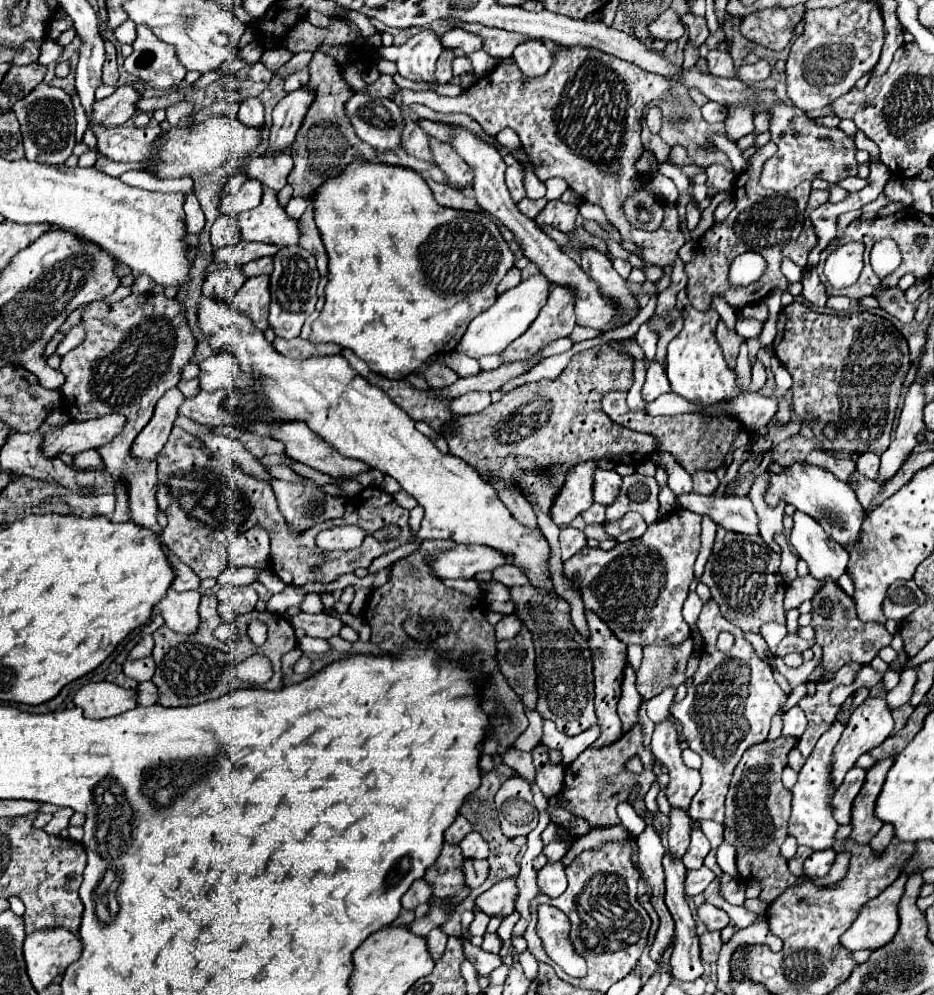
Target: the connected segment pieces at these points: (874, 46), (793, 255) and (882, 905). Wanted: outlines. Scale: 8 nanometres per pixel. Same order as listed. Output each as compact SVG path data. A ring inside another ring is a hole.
M849 1L833 9L817 9L805 13L805 33L797 37L789 51L785 75L787 97L803 111L819 109L851 91L867 71L871 71L881 55L883 21L875 1Z
M807 221L807 231L801 231L801 235L783 249L783 255L789 257L795 265L803 267L807 263L807 255L813 245L815 245L815 235L811 229L811 221Z
M901 873L893 885L889 885L879 897L871 899L861 907L859 917L841 935L841 945L849 951L857 949L879 949L887 945L899 927L897 903L905 889L905 875Z

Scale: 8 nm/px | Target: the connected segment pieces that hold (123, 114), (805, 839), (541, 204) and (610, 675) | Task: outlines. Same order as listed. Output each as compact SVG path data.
M117 87L113 95L93 103L93 113L89 123L105 127L123 125L127 119L135 115L135 101L139 97L141 95L133 87Z
M833 723L833 727L817 741L813 753L807 757L805 765L799 771L799 781L791 789L793 801L791 801L791 817L789 817L789 835L797 839L799 845L807 845L811 849L829 849L833 845L833 835L837 831L837 821L833 819L831 805L829 801L833 799L833 785L829 781L829 765L831 765L831 755L833 747L837 745L845 725L843 723Z
M543 197L543 199L537 199L537 201L531 201L531 199L523 199L523 201L519 201L517 203L517 207L519 207L519 211L523 213L523 215L527 215L529 219L535 219L543 209L545 209L545 205L547 205L547 199Z
M587 611L585 617L589 623L589 651L595 665L595 673L593 673L595 675L595 713L601 727L601 737L595 741L595 745L603 747L603 745L611 745L623 735L621 721L617 717L617 697L621 697L621 669L625 669L627 645L621 643L595 613Z

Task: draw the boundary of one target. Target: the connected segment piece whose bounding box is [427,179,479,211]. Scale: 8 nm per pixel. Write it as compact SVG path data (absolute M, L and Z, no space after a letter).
M427 179L431 191L433 191L433 197L439 205L443 207L451 207L451 209L461 209L461 211L479 211L477 203L469 197L465 197L463 193L459 193L457 189L449 187L449 185L443 185L443 183L435 183L433 179Z

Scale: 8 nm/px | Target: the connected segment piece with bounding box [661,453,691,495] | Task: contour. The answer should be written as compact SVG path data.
M661 453L661 465L667 467L669 487L675 495L683 495L683 493L691 491L691 475L681 465L677 465L669 453Z

